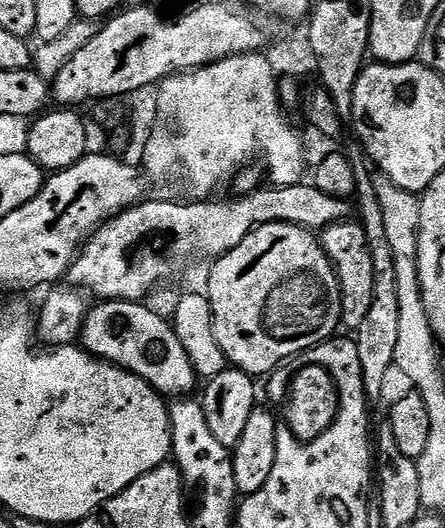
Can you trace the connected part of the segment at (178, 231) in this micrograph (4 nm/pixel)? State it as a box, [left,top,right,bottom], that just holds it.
[67,184,349,302]

